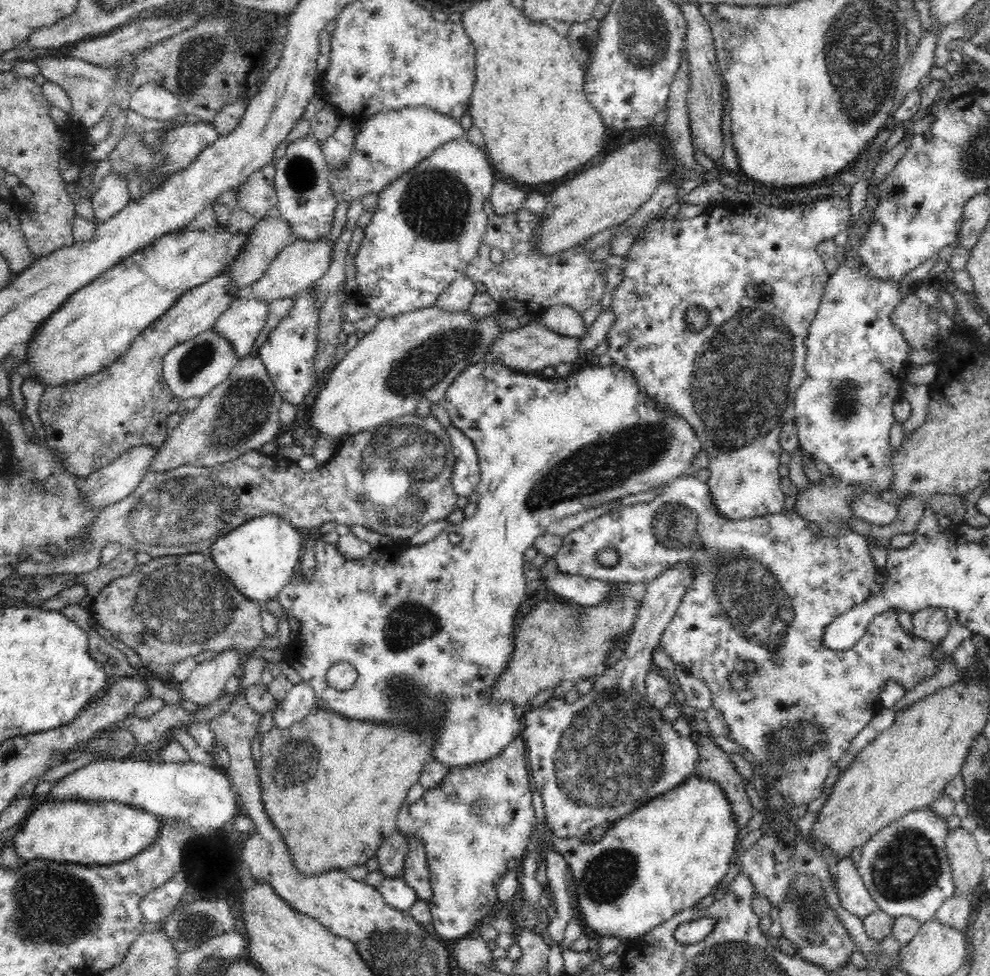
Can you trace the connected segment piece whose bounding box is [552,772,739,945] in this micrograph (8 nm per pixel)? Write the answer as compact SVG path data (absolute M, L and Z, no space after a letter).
M694 772L676 788L618 819L597 842L584 843L581 837L557 839L552 849L564 855L572 870L580 925L596 938L616 937L625 945L645 937L679 912L696 908L702 898L716 890L728 872L732 854L738 849L738 830L733 810L720 786Z

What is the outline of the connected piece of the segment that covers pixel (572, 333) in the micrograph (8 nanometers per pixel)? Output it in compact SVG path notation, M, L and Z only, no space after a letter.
M568 305L550 306L542 312L537 321L558 334L570 337L580 338L586 331L582 314Z

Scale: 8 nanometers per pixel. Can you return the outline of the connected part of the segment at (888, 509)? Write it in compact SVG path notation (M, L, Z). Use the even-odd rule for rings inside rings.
M864 494L854 500L852 513L854 517L861 518L870 525L888 526L898 516L899 508L894 504L886 504L880 497Z

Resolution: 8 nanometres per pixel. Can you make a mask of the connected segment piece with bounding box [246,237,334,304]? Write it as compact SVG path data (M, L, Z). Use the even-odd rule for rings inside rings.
M330 237L320 238L316 242L306 242L296 238L292 245L284 247L278 253L278 256L268 266L268 270L264 272L264 276L249 287L246 295L268 304L278 298L298 297L328 272L333 259L333 251L334 241L330 241Z

